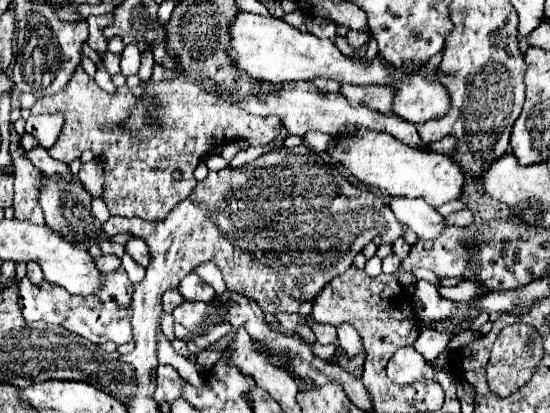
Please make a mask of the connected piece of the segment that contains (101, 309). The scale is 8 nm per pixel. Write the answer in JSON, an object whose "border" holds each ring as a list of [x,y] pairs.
{"border":[[[117,269],[113,273],[103,275],[103,287],[89,295],[69,295],[65,289],[57,285],[49,285],[43,281],[41,285],[33,285],[27,277],[19,283],[19,307],[25,321],[43,321],[57,323],[65,329],[89,339],[99,345],[103,341],[113,341],[115,345],[123,345],[132,340],[131,317],[129,309],[133,293],[133,284],[125,269]]]}

